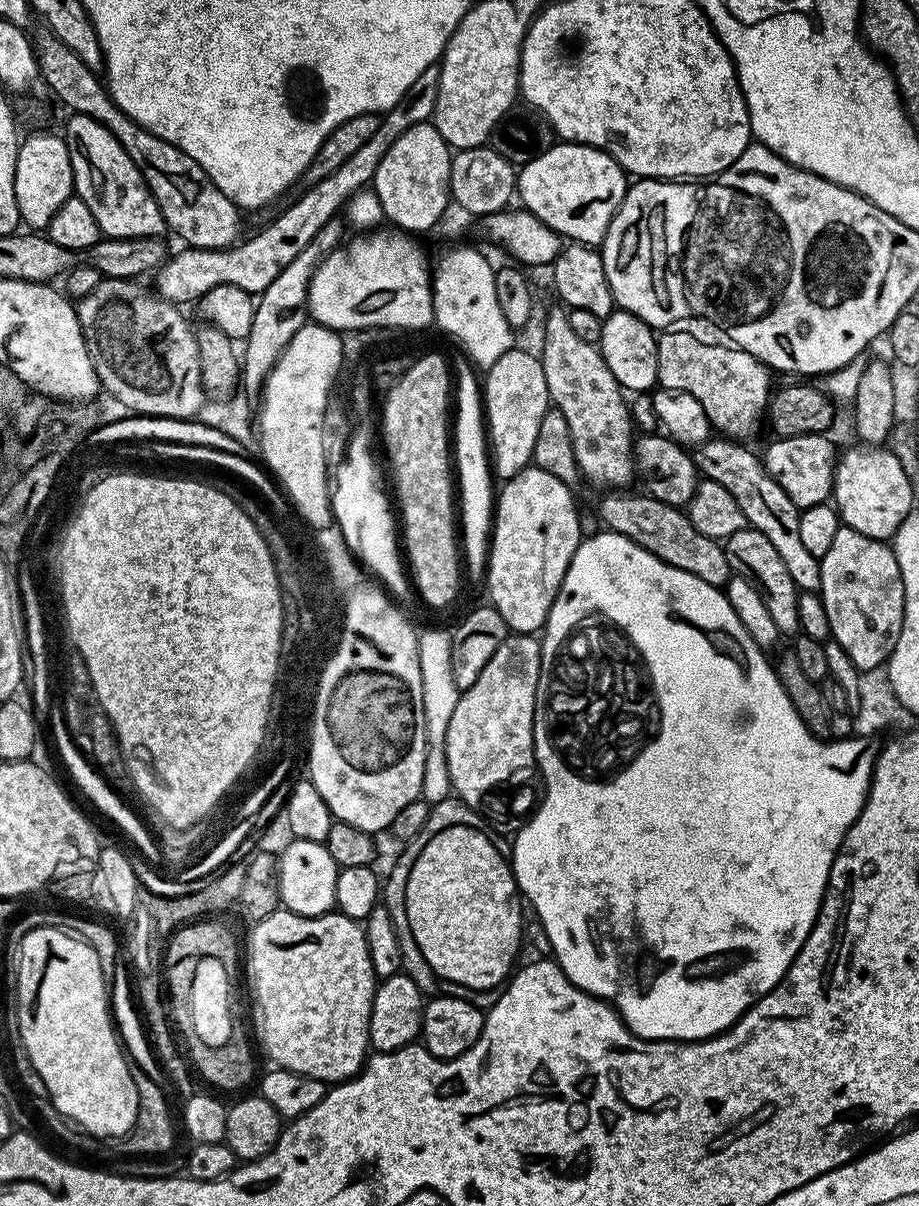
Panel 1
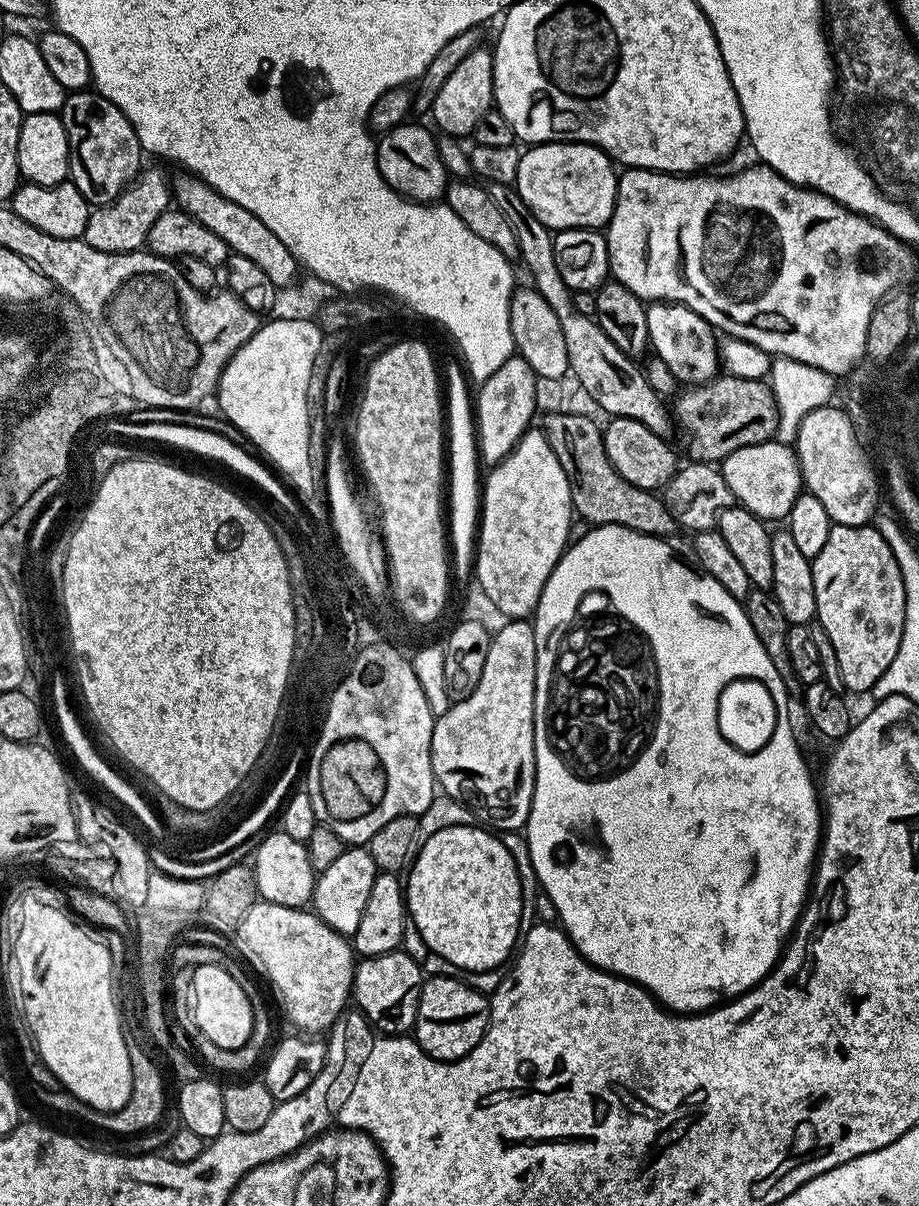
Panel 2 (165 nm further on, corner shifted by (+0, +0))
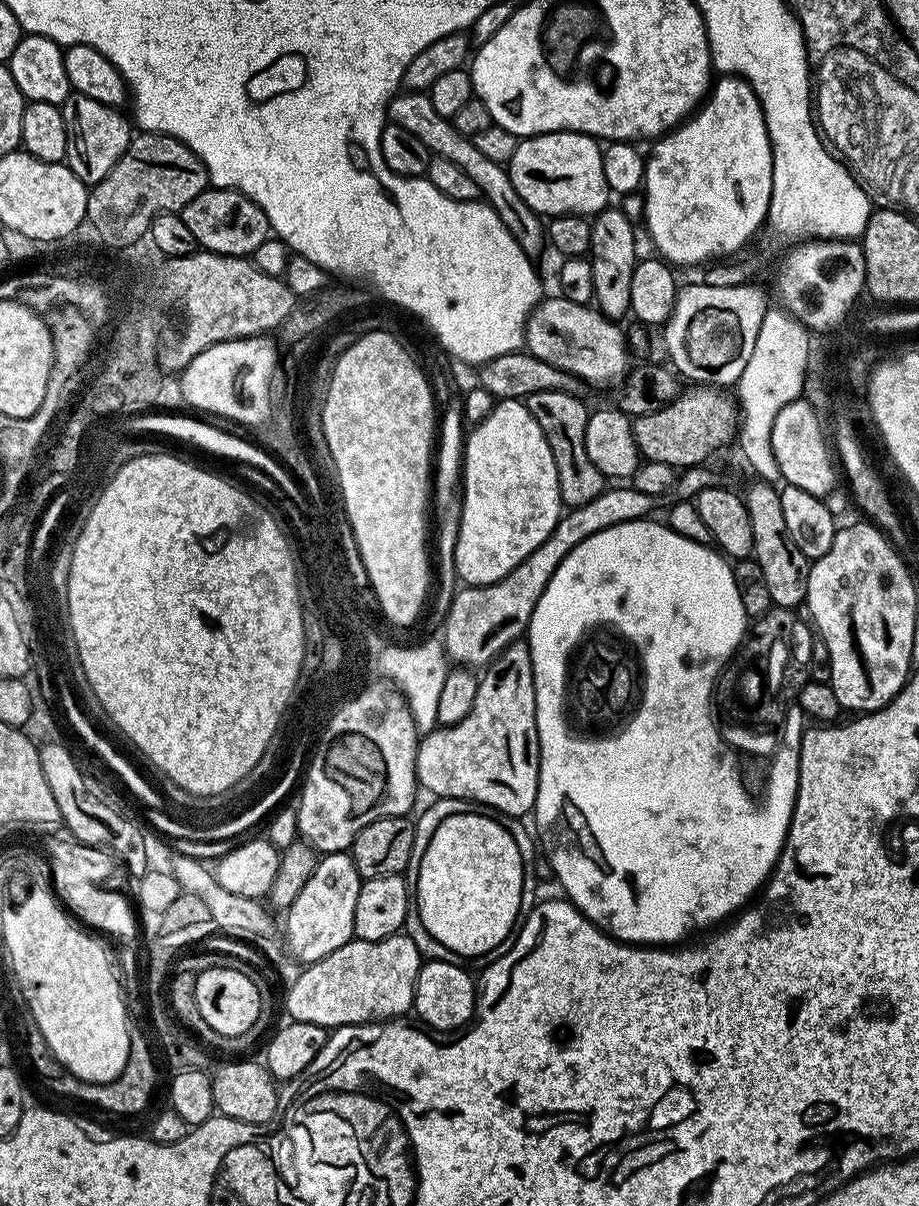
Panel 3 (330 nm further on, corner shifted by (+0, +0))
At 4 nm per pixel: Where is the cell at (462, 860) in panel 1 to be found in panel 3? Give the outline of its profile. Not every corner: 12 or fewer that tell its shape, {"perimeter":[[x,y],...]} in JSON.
{"perimeter":[[465,810],[418,856],[422,926],[461,958],[513,935],[526,883],[499,819]]}

